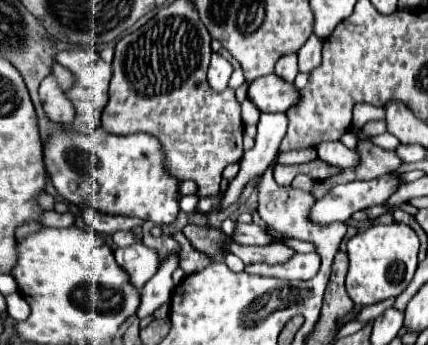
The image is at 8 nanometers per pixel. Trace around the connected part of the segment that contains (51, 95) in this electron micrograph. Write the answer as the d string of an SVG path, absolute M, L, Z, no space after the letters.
M53 75L45 77L41 87L39 87L39 97L41 97L41 103L43 103L43 109L47 113L47 117L57 123L57 125L71 125L73 123L73 117L75 117L75 109L73 105L69 103L69 99L65 97L65 93L59 89L57 81Z

